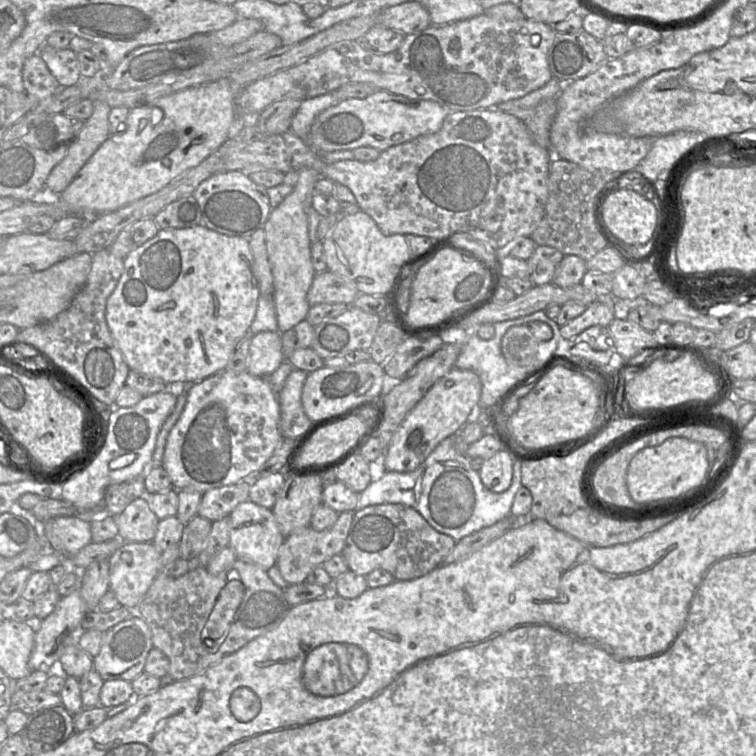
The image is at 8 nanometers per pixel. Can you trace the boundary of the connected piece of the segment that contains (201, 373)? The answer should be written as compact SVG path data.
M203 225L181 229L160 229L153 238L132 250L125 257L122 274L114 291L107 299L105 318L110 333L131 370L161 379L167 385L191 385L201 382L226 368L239 340L249 332L258 308L259 298L259 281L247 238L218 233Z

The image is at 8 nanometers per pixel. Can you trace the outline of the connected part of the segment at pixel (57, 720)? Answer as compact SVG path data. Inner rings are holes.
M63 705L46 708L28 715L21 736L28 755L52 750L66 741L74 732L74 715Z

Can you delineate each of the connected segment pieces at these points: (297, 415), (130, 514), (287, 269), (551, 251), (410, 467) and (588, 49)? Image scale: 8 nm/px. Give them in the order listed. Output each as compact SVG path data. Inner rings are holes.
M294 368L278 394L279 431L283 438L295 439L308 428L312 421L306 415L301 401L302 389L307 375L307 372Z
M143 498L132 501L116 517L118 538L122 542L152 542L155 537L159 519Z
M310 168L301 169L294 190L278 207L272 209L263 226L274 278L274 304L279 333L284 333L305 320L310 309L307 294L317 273L312 264L308 208L319 178L317 171Z
M537 245L532 256L527 260L532 283L534 285L551 283L563 257L564 254L554 247Z
M453 367L408 413L386 448L380 467L401 473L416 470L443 439L461 431L480 399L481 390L481 380L475 372Z
M583 28L575 33L557 32L548 51L552 76L563 84L586 77L607 59L602 41Z

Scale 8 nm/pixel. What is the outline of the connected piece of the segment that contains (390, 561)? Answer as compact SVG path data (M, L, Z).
M394 503L369 505L355 510L341 555L348 569L368 575L375 569L390 572L396 580L421 577L443 564L456 541L433 529L414 508Z

